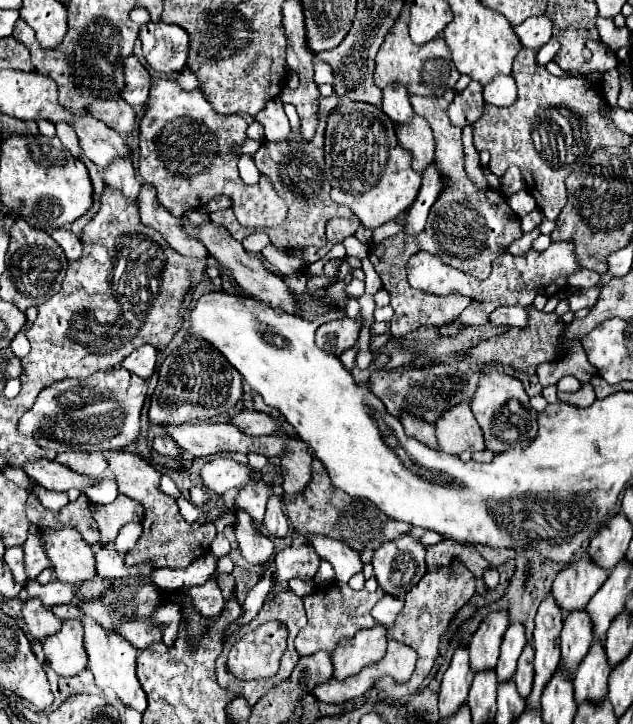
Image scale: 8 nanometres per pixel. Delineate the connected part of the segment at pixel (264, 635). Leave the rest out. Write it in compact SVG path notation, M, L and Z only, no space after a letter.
M268 622L238 638L228 654L228 672L242 680L271 678L276 675L286 650L286 628Z

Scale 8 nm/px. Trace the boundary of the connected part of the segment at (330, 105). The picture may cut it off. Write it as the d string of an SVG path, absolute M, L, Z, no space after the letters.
M336 94L318 98L318 132L314 134L312 140L302 140L302 134L298 128L296 136L284 142L262 142L252 156L258 172L262 176L268 176L274 184L274 190L288 202L286 222L268 230L268 236L278 250L290 250L290 248L302 248L302 246L324 246L326 222L332 218L352 216L352 212L346 206L334 204L330 200L330 180L326 180L326 174L324 174L324 130L326 130L326 120L330 112L338 104L340 104L340 98Z

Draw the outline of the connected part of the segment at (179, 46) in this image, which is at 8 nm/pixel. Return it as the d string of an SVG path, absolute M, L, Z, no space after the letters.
M148 22L140 26L138 38L142 42L146 62L162 74L180 72L186 68L190 38L182 26L166 22Z

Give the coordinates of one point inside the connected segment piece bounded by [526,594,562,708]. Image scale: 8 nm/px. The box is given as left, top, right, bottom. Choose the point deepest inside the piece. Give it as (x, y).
(549, 619)

